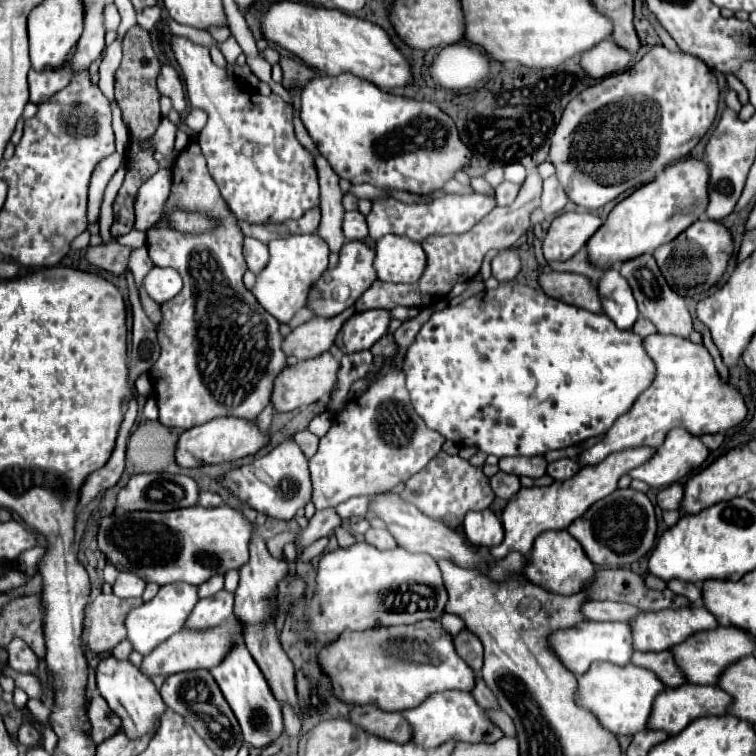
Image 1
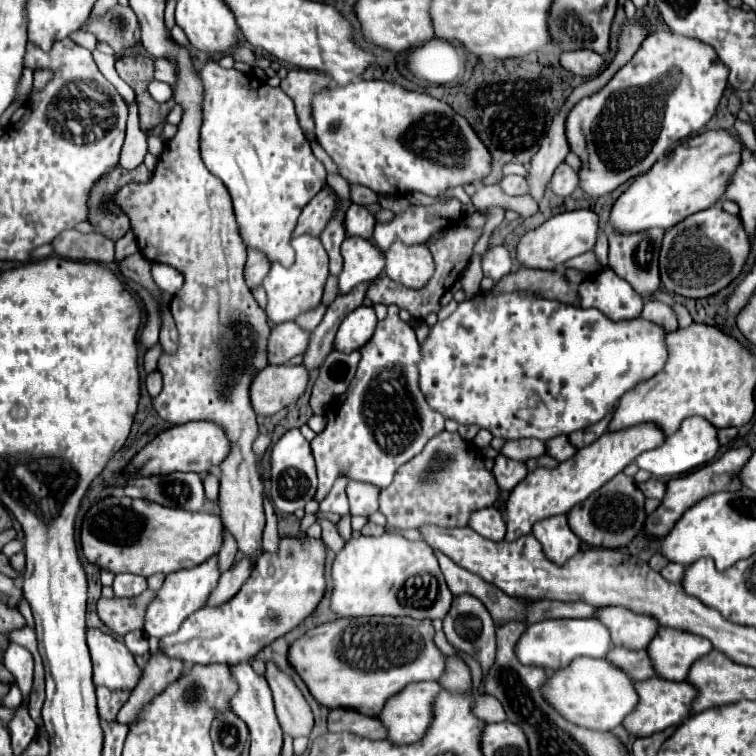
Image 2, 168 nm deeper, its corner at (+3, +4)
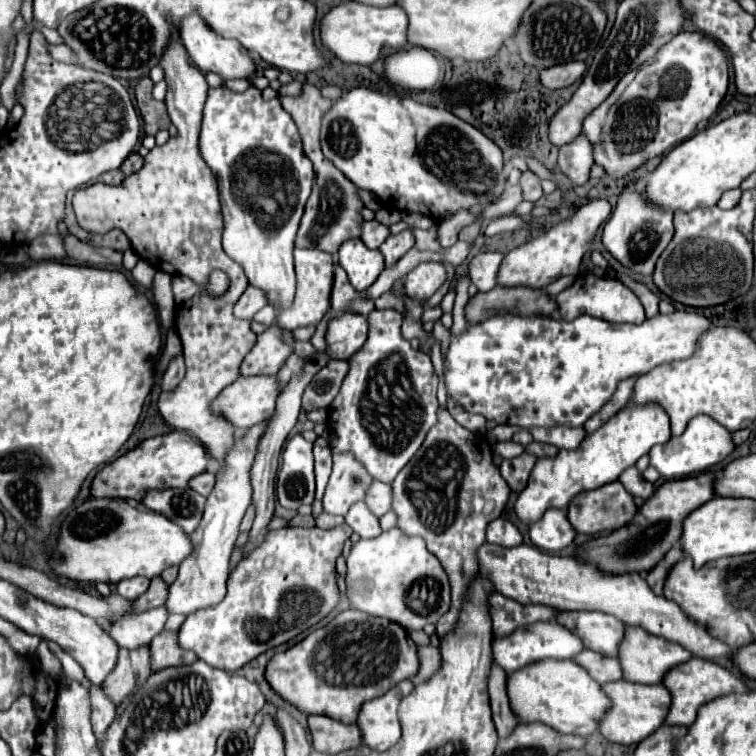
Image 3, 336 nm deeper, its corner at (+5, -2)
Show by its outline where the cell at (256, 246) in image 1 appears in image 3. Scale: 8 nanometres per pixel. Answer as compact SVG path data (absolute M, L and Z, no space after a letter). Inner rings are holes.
M248 286L246 292L240 296L240 300L234 306L234 316L240 320L252 320L252 316L266 306L266 296L258 292L258 288Z

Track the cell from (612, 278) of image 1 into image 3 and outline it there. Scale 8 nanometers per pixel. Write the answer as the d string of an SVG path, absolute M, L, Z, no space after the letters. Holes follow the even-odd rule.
M580 272L570 288L560 292L556 298L558 304L558 314L562 320L574 320L576 316L590 314L596 318L602 318L606 322L630 322L630 324L642 324L646 320L644 308L638 300L638 296L626 288L620 280L616 278L600 278L592 272Z

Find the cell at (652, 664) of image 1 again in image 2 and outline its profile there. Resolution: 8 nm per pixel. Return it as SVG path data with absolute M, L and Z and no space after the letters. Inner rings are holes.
M612 648L612 654L608 654L608 658L616 662L616 666L620 666L622 670L628 670L628 674L632 674L632 678L636 680L648 680L652 676L658 676L646 650L636 652L626 648Z

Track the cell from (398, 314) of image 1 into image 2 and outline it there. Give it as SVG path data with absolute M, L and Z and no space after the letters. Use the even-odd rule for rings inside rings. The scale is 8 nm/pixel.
M296 322L278 324L268 338L270 364L284 364L294 356L304 354L308 342L310 342L310 332L300 328Z

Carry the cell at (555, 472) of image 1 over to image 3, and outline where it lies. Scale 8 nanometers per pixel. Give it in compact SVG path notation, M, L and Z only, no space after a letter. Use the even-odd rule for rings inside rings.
M554 426L550 428L550 444L564 448L564 450L574 450L580 446L580 442L586 438L584 426Z

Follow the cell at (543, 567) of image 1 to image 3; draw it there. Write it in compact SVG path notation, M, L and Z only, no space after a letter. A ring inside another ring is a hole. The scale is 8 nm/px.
M548 508L542 520L530 526L528 534L532 544L546 552L558 552L574 540L574 528L566 518L566 510L560 508Z

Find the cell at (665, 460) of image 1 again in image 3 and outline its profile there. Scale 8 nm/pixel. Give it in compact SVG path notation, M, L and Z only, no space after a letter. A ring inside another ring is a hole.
M702 414L702 416L696 416L688 424L688 428L682 436L672 436L666 444L654 446L650 450L650 466L654 466L660 472L660 476L664 476L668 480L684 478L688 474L702 472L702 470L722 462L728 454L732 454L732 450L734 450L732 434L724 426L720 426L716 420Z

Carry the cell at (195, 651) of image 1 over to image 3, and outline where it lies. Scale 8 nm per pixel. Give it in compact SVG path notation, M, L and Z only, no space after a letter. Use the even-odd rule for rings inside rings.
M346 524L328 528L328 530L322 530L318 526L314 528L286 526L280 530L268 532L264 542L232 570L226 582L228 592L224 600L218 602L216 606L192 612L186 618L186 622L180 626L180 632L178 632L180 646L184 650L196 652L200 660L204 660L214 668L236 672L258 654L270 648L276 648L292 640L294 636L302 634L304 630L316 626L340 602L340 590L336 584L336 560L342 554L344 544L352 534L354 532Z

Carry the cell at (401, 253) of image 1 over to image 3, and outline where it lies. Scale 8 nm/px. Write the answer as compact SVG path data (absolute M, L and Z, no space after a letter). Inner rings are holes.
M426 262L418 264L412 272L404 276L404 288L406 294L410 294L414 300L428 300L432 294L448 280L444 264L438 262Z

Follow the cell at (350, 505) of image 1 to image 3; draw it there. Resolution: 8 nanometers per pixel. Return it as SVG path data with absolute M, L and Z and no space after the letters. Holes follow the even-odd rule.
M376 480L370 486L370 492L366 492L366 500L364 502L368 504L368 508L376 516L384 516L392 508L392 486Z

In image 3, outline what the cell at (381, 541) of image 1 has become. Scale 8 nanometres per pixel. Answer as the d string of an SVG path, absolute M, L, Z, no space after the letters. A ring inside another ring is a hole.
M356 502L348 514L346 514L346 524L360 536L360 538L376 538L382 534L380 520L368 510L364 502Z

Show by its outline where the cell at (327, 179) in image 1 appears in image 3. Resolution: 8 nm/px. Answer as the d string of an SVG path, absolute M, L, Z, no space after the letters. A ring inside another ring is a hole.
M336 264L334 270L334 286L332 286L332 310L336 312L356 312L362 316L368 316L374 310L374 300L366 298L362 292L354 290L354 286L348 282L346 272Z

